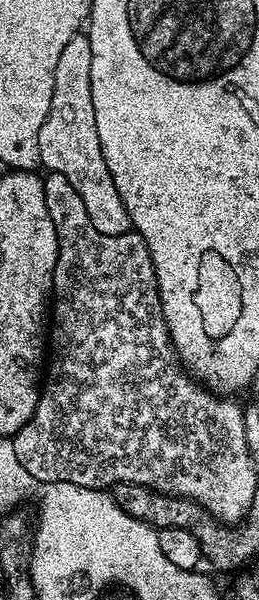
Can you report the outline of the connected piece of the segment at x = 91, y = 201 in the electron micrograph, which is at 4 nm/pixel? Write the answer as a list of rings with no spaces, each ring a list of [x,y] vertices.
[[[83,32],[76,33],[74,39],[62,47],[58,67],[54,67],[54,95],[50,99],[50,111],[42,123],[42,131],[38,131],[38,155],[41,166],[48,173],[66,175],[70,187],[78,191],[78,199],[82,199],[82,207],[86,207],[86,215],[90,215],[94,231],[127,233],[132,229],[126,203],[122,203],[122,195],[118,195],[118,187],[114,187],[114,179],[110,179],[110,167],[106,167],[106,159],[102,159],[102,143],[98,143],[98,123],[94,123],[94,99],[90,91],[90,39]]]

